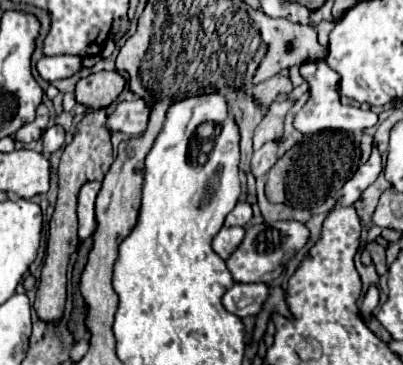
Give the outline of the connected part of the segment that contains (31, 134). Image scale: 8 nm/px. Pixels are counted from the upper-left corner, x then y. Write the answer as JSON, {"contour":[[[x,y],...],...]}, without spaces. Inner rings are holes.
{"contour":[[[40,105],[36,111],[36,119],[32,123],[22,125],[16,133],[16,139],[22,143],[38,141],[42,137],[42,133],[46,131],[46,127],[48,127],[48,109],[46,109],[46,105]]]}

